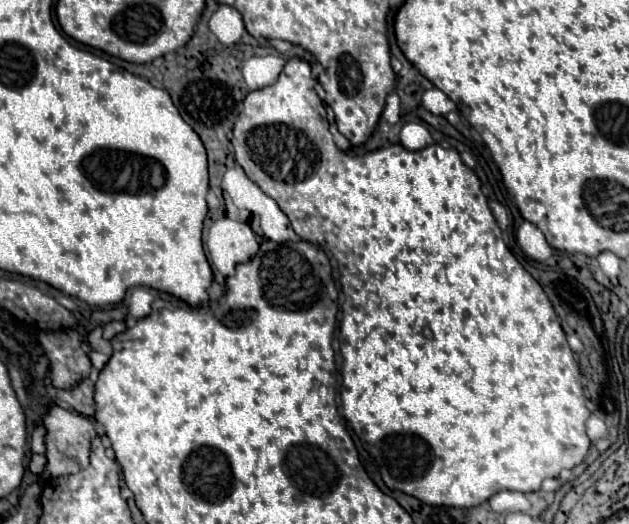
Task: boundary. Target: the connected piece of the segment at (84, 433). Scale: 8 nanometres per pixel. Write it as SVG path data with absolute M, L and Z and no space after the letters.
M53 406L49 410L49 414L43 418L43 424L47 428L47 436L45 436L47 466L45 466L45 470L43 470L41 476L45 480L53 480L53 478L75 474L75 472L81 472L83 468L87 468L91 440L97 436L93 422L89 418L75 416L75 414L71 414L69 410L65 410L61 406Z

